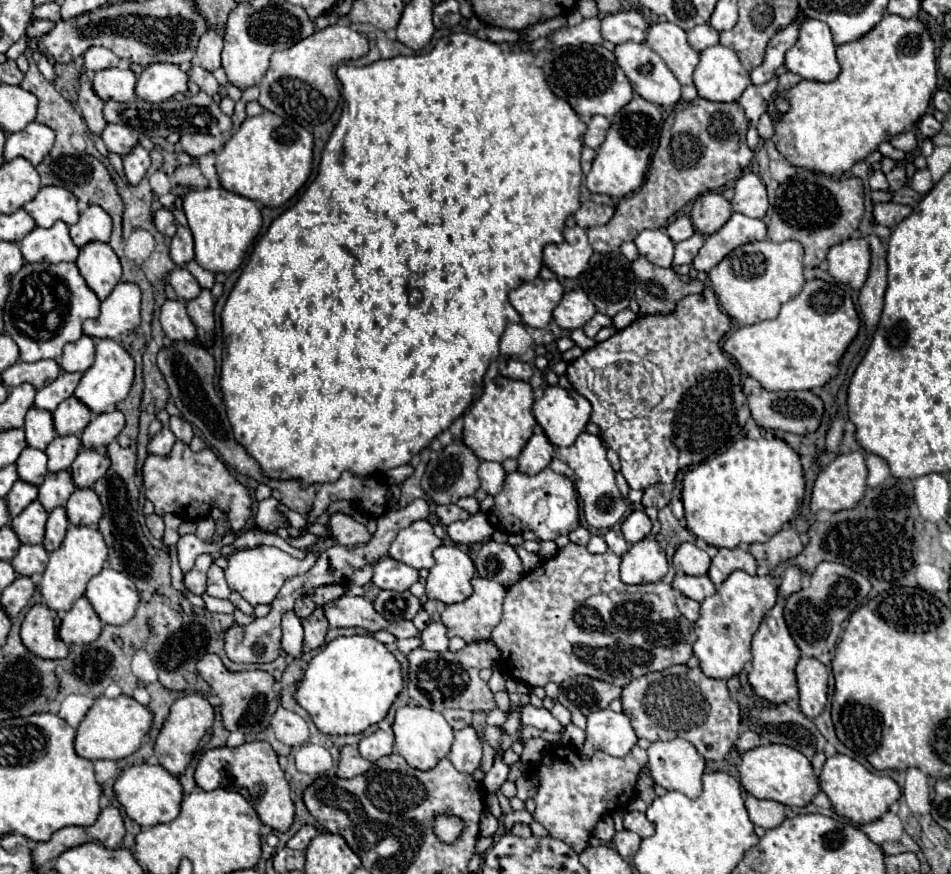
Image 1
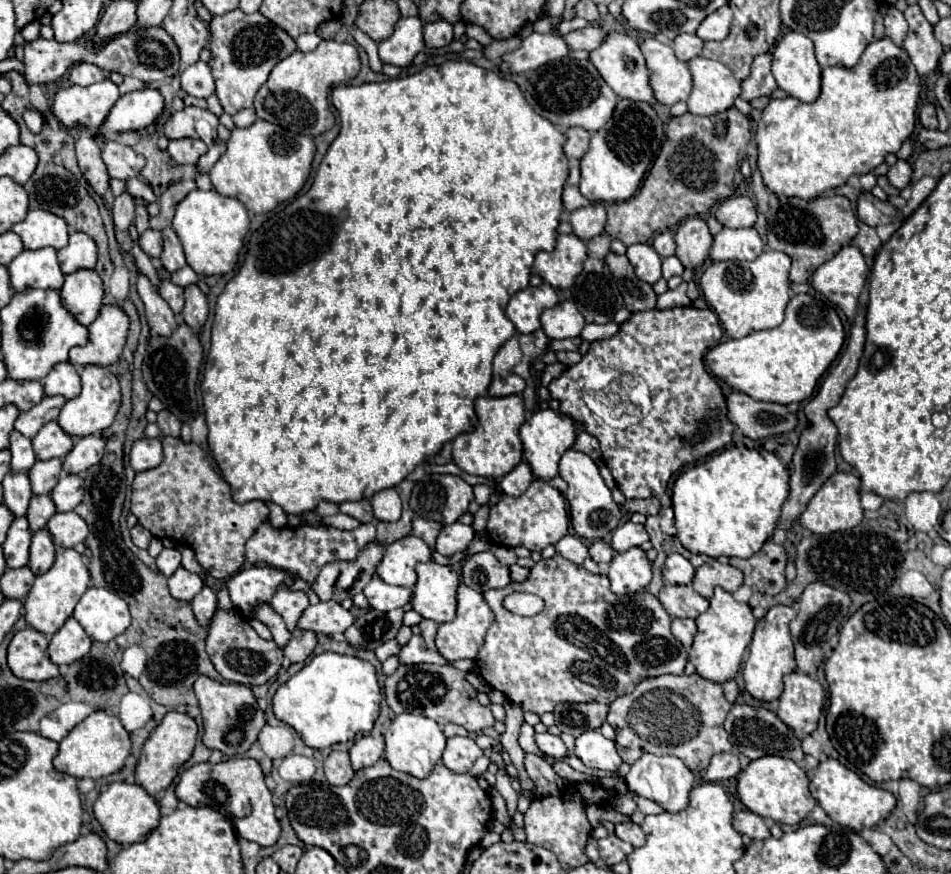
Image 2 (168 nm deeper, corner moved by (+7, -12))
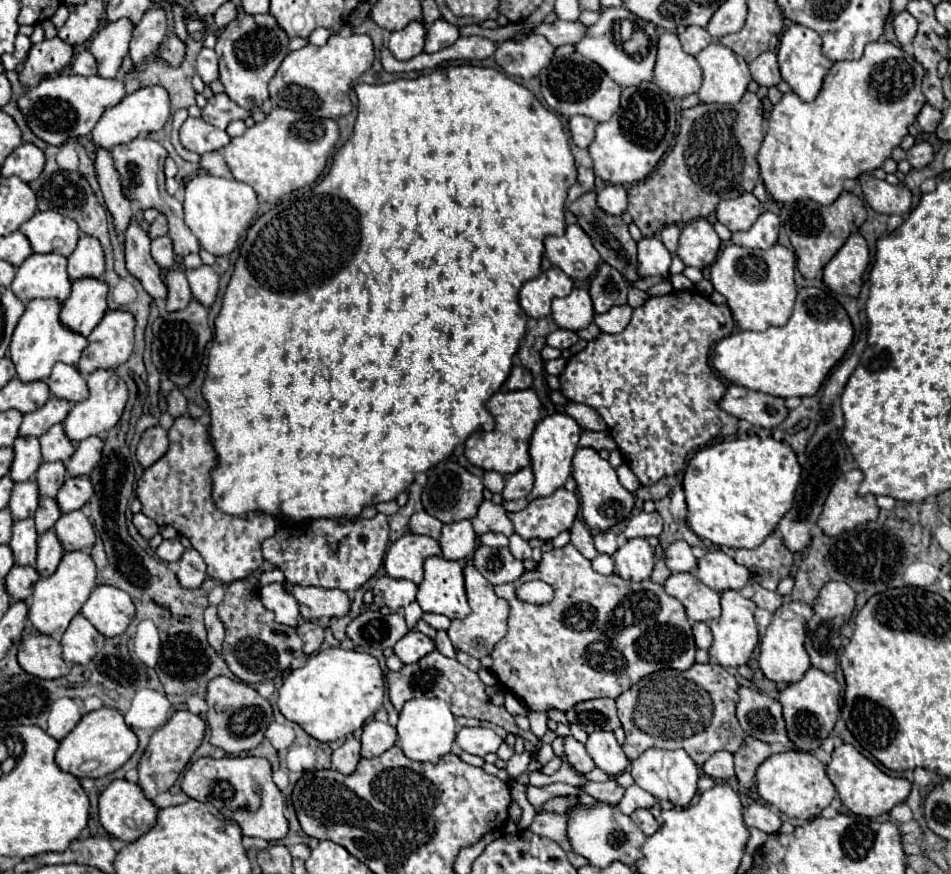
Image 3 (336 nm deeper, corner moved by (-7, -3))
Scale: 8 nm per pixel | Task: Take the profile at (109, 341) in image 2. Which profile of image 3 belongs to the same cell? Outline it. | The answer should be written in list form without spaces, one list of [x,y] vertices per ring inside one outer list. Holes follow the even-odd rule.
[[[107,311],[101,323],[87,337],[87,347],[77,363],[85,377],[97,369],[115,369],[125,363],[133,351],[135,319],[129,311]]]

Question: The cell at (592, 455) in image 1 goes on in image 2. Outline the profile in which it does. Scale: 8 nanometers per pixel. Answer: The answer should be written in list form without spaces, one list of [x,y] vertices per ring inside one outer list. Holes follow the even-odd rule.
[[[569,448],[559,462],[559,476],[569,484],[565,498],[569,502],[571,526],[581,538],[599,540],[599,538],[605,538],[613,528],[617,528],[617,524],[621,520],[621,510],[613,502],[611,490],[605,486],[597,464],[587,454],[583,454],[575,448]]]

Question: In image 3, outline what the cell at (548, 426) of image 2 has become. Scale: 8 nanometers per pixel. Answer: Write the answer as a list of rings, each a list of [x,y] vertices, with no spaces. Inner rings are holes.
[[[561,413],[545,417],[535,427],[535,433],[533,433],[531,443],[529,443],[531,471],[535,475],[535,485],[533,485],[533,491],[529,493],[529,499],[547,497],[565,485],[567,477],[571,475],[571,459],[573,459],[573,453],[577,449],[579,435],[581,435],[581,429],[575,423],[575,419],[571,419],[569,415],[561,415]]]

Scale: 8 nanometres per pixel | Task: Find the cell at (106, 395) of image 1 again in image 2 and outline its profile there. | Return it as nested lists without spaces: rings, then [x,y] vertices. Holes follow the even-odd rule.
[[[87,364],[81,370],[81,384],[83,390],[77,398],[67,400],[67,404],[61,408],[59,414],[59,426],[71,434],[71,436],[89,436],[89,434],[97,434],[101,430],[105,430],[109,424],[113,424],[117,408],[121,404],[121,388],[119,388],[119,380],[113,372],[109,372],[109,368],[97,366],[97,364]]]

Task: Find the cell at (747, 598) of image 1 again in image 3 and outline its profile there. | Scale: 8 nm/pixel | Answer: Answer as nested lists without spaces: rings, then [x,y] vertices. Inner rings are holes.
[[[727,589],[721,593],[721,617],[709,623],[713,633],[713,645],[709,649],[709,655],[715,663],[727,669],[737,669],[739,665],[745,665],[751,659],[751,653],[759,643],[759,633],[753,613],[755,613],[755,603],[751,599],[741,597],[739,591]]]

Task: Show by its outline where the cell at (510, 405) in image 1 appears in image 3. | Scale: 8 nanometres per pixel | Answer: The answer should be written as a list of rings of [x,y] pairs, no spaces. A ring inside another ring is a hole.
[[[533,389],[525,391],[497,391],[489,401],[487,409],[491,411],[495,419],[495,429],[491,433],[477,431],[465,441],[465,457],[471,465],[483,469],[483,471],[497,471],[501,475],[517,473],[519,469],[525,469],[531,465],[529,457],[529,441],[533,435],[535,425],[541,421],[539,409],[539,397]]]

